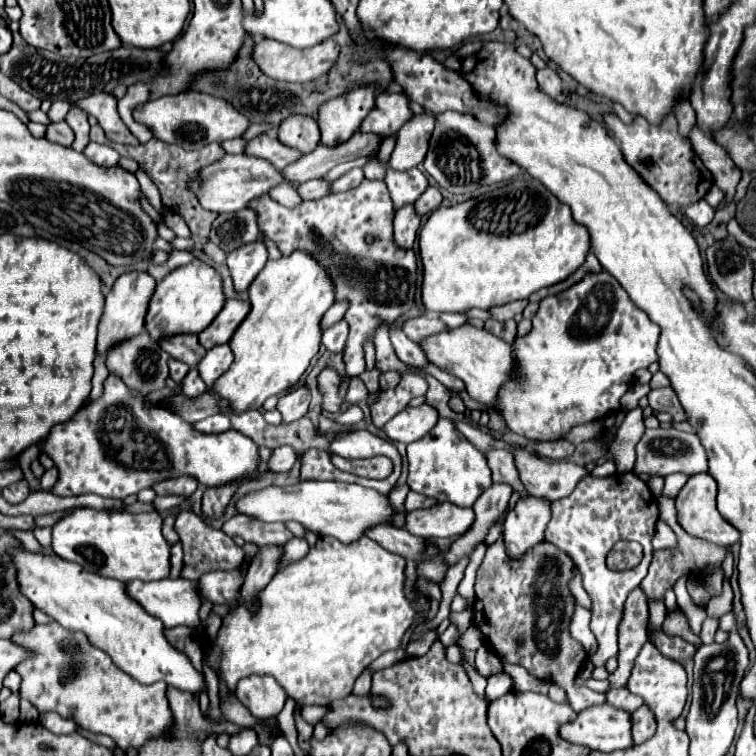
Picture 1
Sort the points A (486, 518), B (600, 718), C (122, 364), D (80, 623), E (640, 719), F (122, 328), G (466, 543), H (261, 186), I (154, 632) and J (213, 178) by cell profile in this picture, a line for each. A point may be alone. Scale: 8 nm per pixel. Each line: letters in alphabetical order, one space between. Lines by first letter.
A G
B
C
D I
E
F
H J

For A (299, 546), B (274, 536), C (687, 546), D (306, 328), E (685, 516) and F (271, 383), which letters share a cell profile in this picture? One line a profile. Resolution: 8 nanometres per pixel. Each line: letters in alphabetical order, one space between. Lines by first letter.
A
B
C
D F
E

